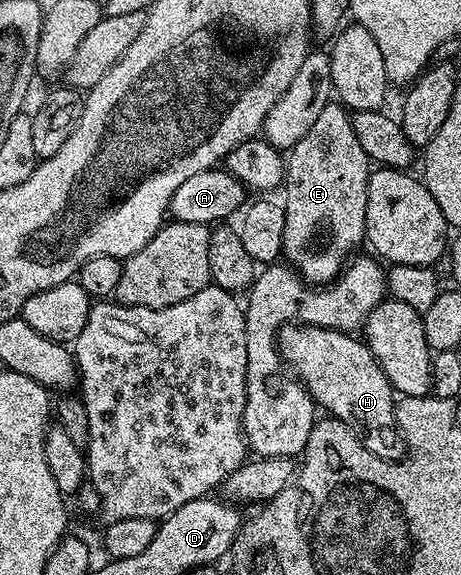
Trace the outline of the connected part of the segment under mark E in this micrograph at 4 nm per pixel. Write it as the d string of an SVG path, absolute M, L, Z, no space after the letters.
M337 101L326 103L324 109L320 109L320 117L316 117L312 129L308 129L304 137L300 137L295 147L289 148L288 158L285 160L286 220L282 255L285 262L307 283L325 285L335 282L359 250L357 247L363 246L366 237L366 206L371 170L372 160L364 153L356 137L351 112Z

